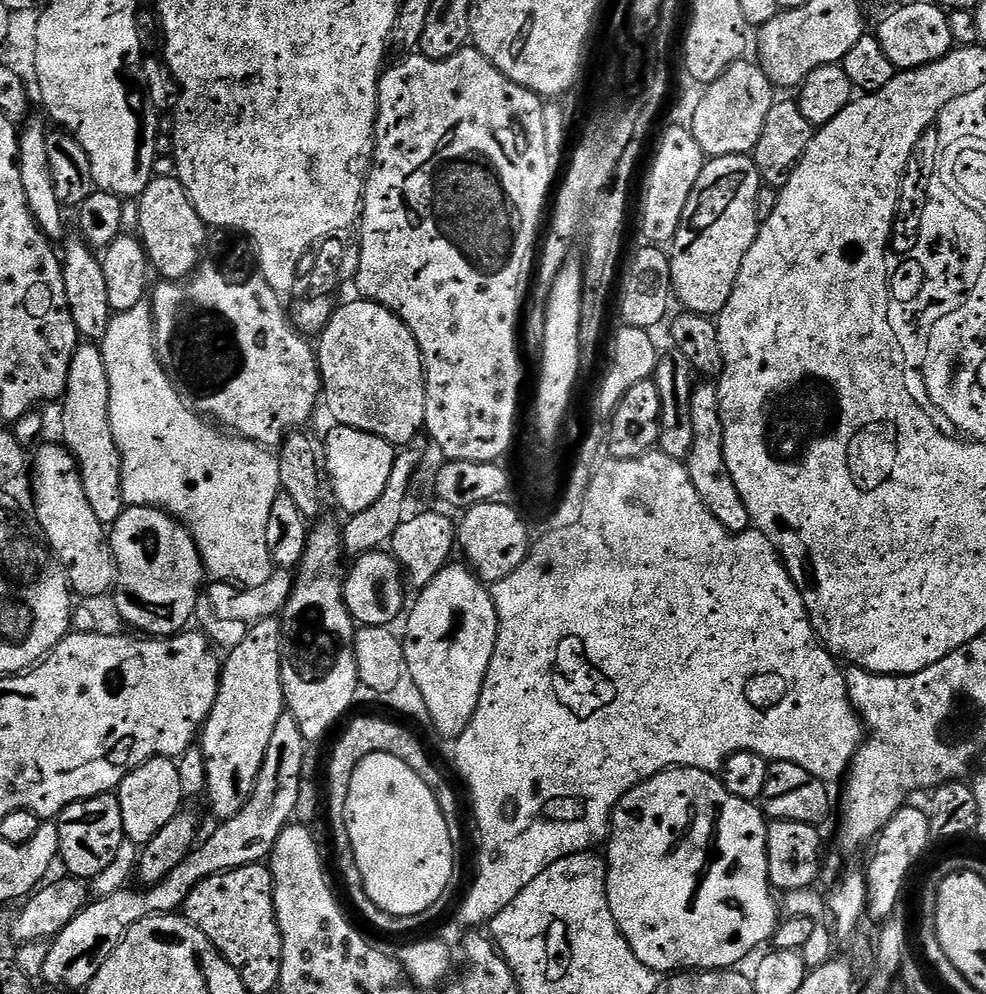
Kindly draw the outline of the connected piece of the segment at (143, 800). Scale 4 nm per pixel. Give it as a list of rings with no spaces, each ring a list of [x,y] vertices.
[[[156,756],[129,772],[127,778],[120,783],[118,795],[122,806],[124,835],[138,846],[150,843],[158,830],[162,830],[170,818],[179,814],[186,800],[179,782],[177,761],[166,756]]]

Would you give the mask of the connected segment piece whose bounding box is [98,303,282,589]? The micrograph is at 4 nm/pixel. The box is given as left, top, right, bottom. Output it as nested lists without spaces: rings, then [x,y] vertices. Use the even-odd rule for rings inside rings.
[[[147,303],[134,306],[134,310],[115,313],[112,321],[108,324],[106,338],[99,341],[98,347],[104,356],[106,378],[110,382],[110,430],[114,434],[114,442],[120,451],[120,465],[122,466],[122,486],[120,489],[125,505],[133,508],[162,508],[175,520],[179,520],[194,538],[196,549],[200,552],[200,561],[204,564],[204,571],[213,581],[224,581],[235,586],[243,586],[245,589],[262,586],[274,573],[272,555],[268,549],[268,539],[266,538],[266,526],[270,522],[270,510],[274,510],[274,498],[278,498],[278,494],[282,490],[279,459],[273,453],[271,456],[268,453],[271,451],[265,445],[256,444],[253,440],[246,440],[235,434],[225,434],[215,423],[209,422],[201,416],[185,399],[181,389],[177,387],[160,362],[156,350],[152,309]]]

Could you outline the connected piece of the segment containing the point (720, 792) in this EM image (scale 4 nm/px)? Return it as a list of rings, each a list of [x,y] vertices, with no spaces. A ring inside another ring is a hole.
[[[670,768],[666,772],[660,772],[631,788],[620,799],[618,806],[612,811],[610,835],[606,841],[606,894],[610,902],[610,914],[614,914],[614,922],[626,938],[630,950],[634,950],[638,962],[657,974],[679,974],[689,970],[732,970],[740,966],[755,948],[763,949],[763,944],[775,937],[778,919],[776,920],[776,900],[772,897],[774,889],[768,881],[768,825],[769,821],[761,812],[759,803],[734,798],[734,794],[730,794],[730,790],[726,790],[726,786],[720,781],[719,775],[702,772],[697,768]]]

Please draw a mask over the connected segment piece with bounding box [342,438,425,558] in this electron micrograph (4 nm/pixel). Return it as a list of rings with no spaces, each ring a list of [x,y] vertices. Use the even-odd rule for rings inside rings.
[[[417,438],[410,444],[403,445],[394,458],[394,470],[390,470],[390,479],[386,482],[386,490],[374,501],[374,506],[362,510],[358,514],[348,516],[342,524],[344,551],[349,557],[365,556],[368,552],[379,552],[391,541],[394,530],[406,518],[408,495],[412,492],[412,483],[416,480],[416,471],[424,460],[423,439]]]

